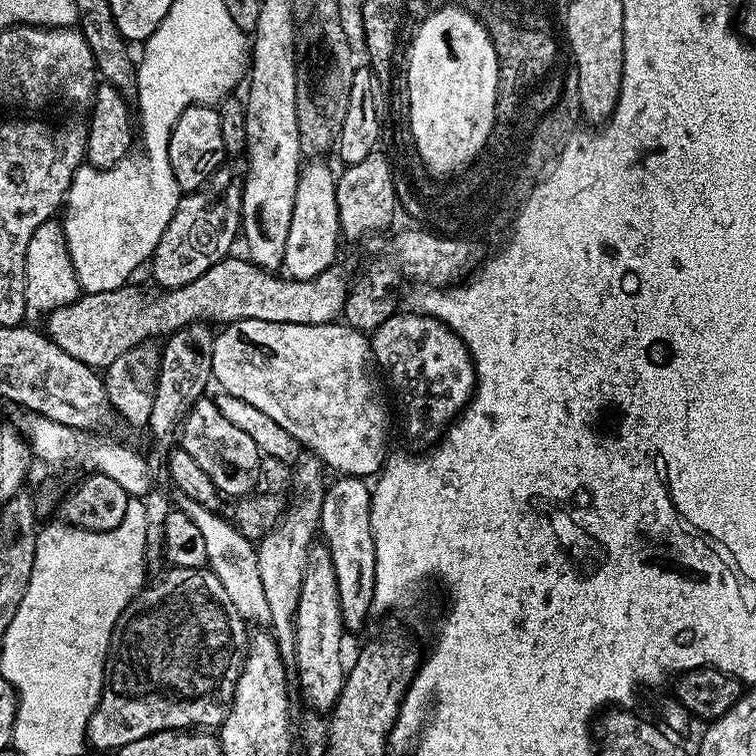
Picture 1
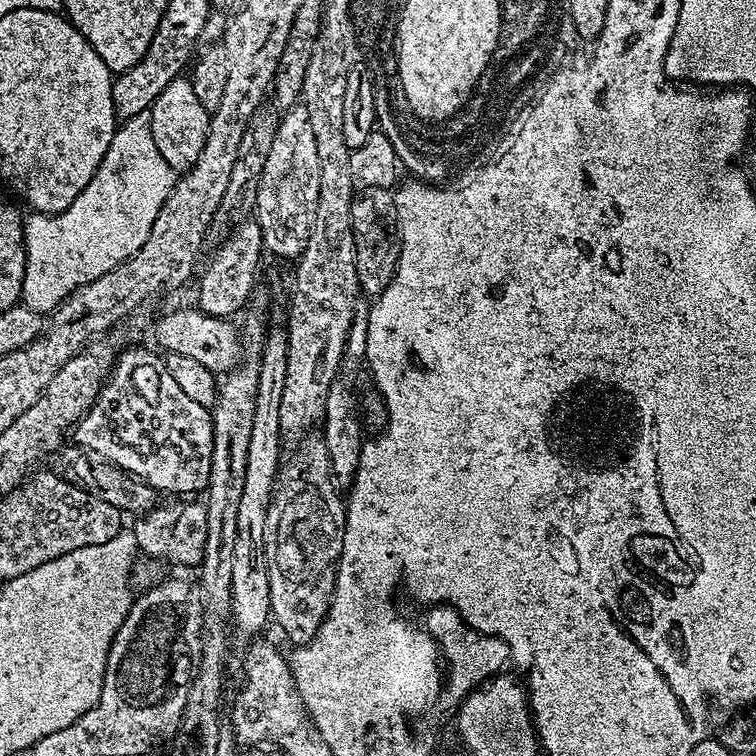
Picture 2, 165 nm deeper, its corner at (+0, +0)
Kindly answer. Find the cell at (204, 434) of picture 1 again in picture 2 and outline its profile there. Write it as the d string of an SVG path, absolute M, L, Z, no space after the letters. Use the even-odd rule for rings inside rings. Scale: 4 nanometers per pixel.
M125 347L117 355L116 363L112 366L112 375L101 388L100 395L96 397L88 413L74 429L75 443L97 457L117 464L161 493L203 493L207 489L211 472L213 413L194 402L194 398L190 398L182 390L182 386L178 386L178 382L164 365L163 355L155 356L148 348L132 347Z

